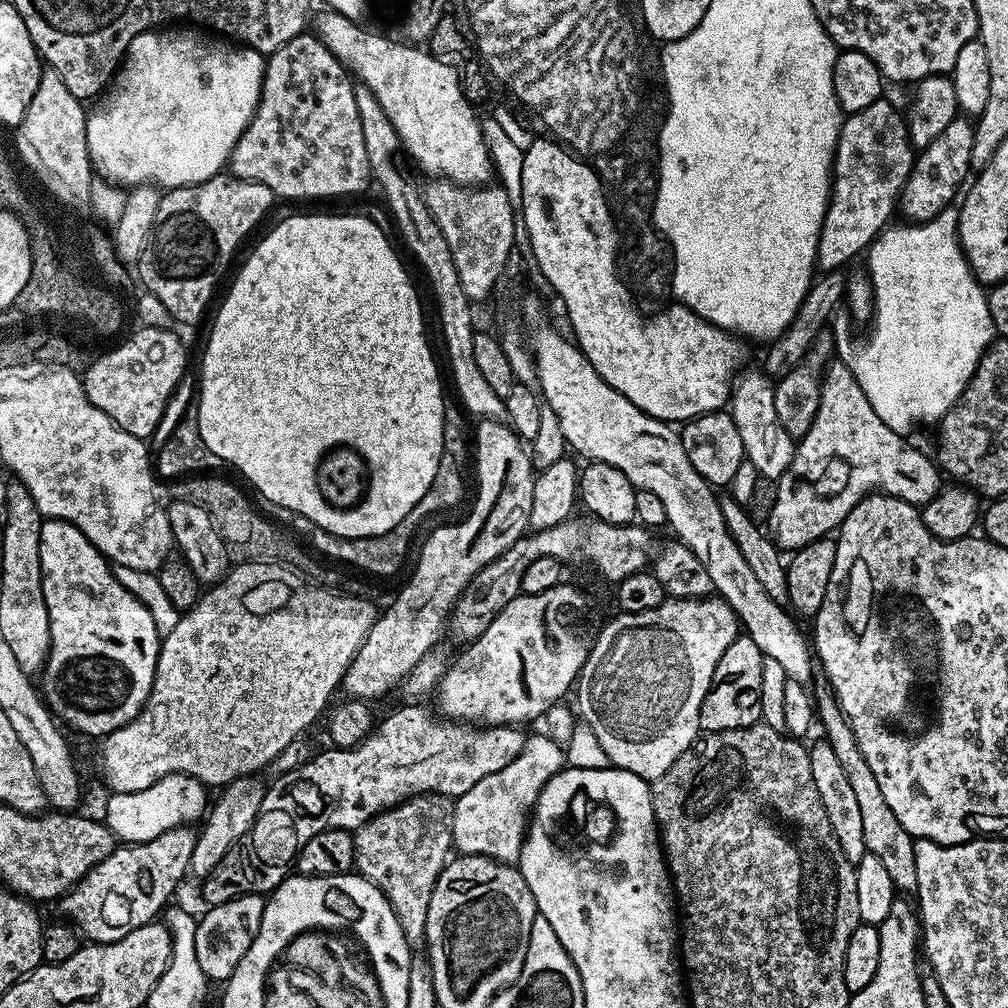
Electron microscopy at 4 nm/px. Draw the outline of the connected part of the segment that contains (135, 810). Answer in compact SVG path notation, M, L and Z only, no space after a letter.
M175 772L154 782L154 786L146 786L146 790L112 792L109 795L108 805L104 808L102 820L116 835L117 841L125 845L150 842L166 834L166 830L182 828L199 821L210 804L208 792L209 789L198 778Z

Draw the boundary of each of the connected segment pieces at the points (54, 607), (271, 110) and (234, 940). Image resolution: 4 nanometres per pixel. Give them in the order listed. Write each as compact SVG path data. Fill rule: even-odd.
M45 519L40 526L40 549L42 550L42 594L46 598L46 610L50 618L50 634L52 635L52 646L48 650L48 659L44 661L42 669L42 677L44 676L42 695L52 715L63 721L65 725L68 723L70 727L77 728L78 731L85 732L88 736L103 738L134 719L140 713L140 707L147 702L154 682L162 637L160 631L154 626L154 618L150 618L150 610L146 610L146 606L142 606L140 599L134 594L130 594L130 590L126 590L126 586L122 586L122 582L118 582L108 557L103 556L89 542L86 534L82 534L82 530L78 530L73 524L67 524L65 520Z
M301 34L290 38L286 46L282 46L276 52L267 57L264 65L264 80L260 83L260 101L256 104L256 112L252 115L252 120L246 126L246 130L238 138L230 157L231 175L258 182L272 191L273 197L285 196L288 200L316 200L319 196L352 196L355 192L364 192L370 188L372 180L372 167L366 158L366 138L362 138L362 122L358 118L356 109L356 94L353 81L343 64L336 59L330 50L314 34Z
M260 894L236 896L230 902L211 905L208 913L199 917L194 934L194 950L198 954L198 966L202 966L202 974L209 981L227 982L234 974L246 950L250 950L258 934L258 926L262 926L265 903L265 897Z

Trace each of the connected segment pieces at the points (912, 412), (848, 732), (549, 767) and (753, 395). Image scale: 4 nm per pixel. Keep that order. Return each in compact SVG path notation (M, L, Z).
M949 206L929 220L900 222L897 228L895 226L885 228L866 249L866 257L868 256L866 271L868 277L872 279L872 293L874 294L873 314L870 321L872 333L861 344L856 344L853 348L846 349L842 360L854 374L858 386L862 386L862 394L866 394L866 398L870 398L870 406L874 406L874 414L878 414L878 418L882 418L882 422L886 422L886 426L890 426L890 430L894 430L902 437L907 437L909 435L908 431L915 424L928 424L931 420L932 423L938 422L956 405L957 398L964 393L970 378L976 373L976 367L984 356L985 350L992 345L993 340L997 339L998 336L996 327L992 325L992 319L990 318L985 289L980 281L976 279L975 274L972 272L972 267L964 256L964 252L960 249L959 217L959 211L955 207Z
M823 674L813 675L810 692L814 697L814 710L818 715L819 725L821 722L824 726L823 737L834 750L838 762L842 762L842 770L846 770L846 778L850 781L858 807L862 810L862 831L866 833L867 852L874 854L874 858L882 861L882 866L890 873L897 893L915 893L918 886L918 866L914 858L916 840L906 830L902 830L902 822L894 818L894 810L890 810L890 805L886 803L882 789L878 786L878 781L874 779L874 773L870 771L870 766L866 766L866 758L862 758L862 750L858 750L854 730L844 716L844 711L840 709L840 703L828 677Z
M529 735L522 750L510 766L486 774L478 786L455 797L452 810L452 843L457 853L465 856L489 856L491 860L516 862L526 839L532 809L542 794L542 786L565 767L566 752L548 736Z
M763 371L747 372L735 381L730 397L730 411L738 426L738 434L742 434L742 446L747 463L753 464L763 479L765 476L766 479L772 480L771 482L776 482L792 461L792 456L796 453L796 444L793 437L779 424L778 415L774 410L773 381L766 378Z

